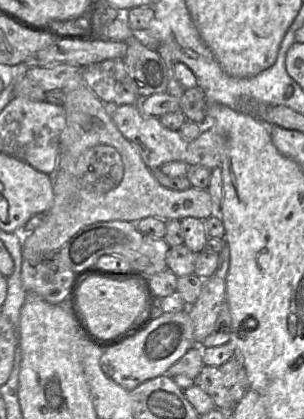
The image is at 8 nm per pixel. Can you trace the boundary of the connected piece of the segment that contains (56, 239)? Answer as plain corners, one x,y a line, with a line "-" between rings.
86,85
65,92
63,107
66,126
60,136
58,161
51,177
54,205
47,212
46,221
33,232
23,235
23,250
37,253
55,253
85,226
106,221
137,222
146,217
162,220
194,217
205,220
217,213
208,189
190,187
176,191
162,186
152,170
143,162
137,147
118,130
111,117
111,108
105,105

